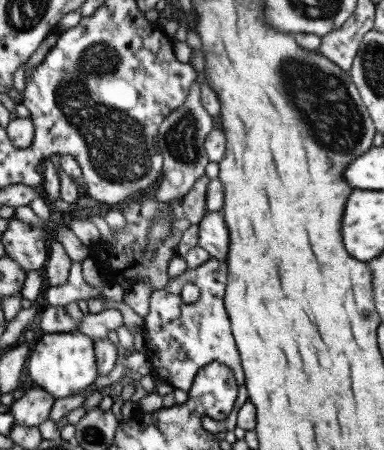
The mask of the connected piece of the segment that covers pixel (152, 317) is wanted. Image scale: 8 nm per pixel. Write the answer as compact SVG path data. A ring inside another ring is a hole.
M210 258L196 268L186 267L178 276L171 278L164 288L150 293L148 312L143 316L143 338L146 345L151 346L152 352L155 352L148 354L149 363L152 368L157 368L156 376L168 381L174 389L187 393L198 369L212 361L227 366L233 372L237 395L232 410L224 419L212 419L208 416L200 418L200 425L212 434L232 431L235 426L245 431L254 430L255 427L255 408L248 401L239 352L223 305L226 277L225 261ZM186 282L198 288L199 294L195 302L184 303L180 298L180 290Z

